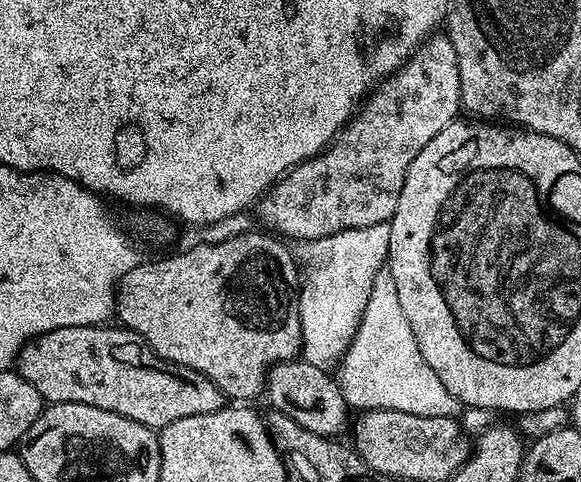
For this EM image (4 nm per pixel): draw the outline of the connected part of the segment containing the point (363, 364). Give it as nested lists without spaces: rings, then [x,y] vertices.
[[[387,269],[376,275],[356,335],[340,359],[338,368],[340,391],[352,409],[394,409],[398,413],[414,413],[418,417],[453,417],[462,407],[452,396],[450,389],[446,389],[446,385],[438,381],[438,373],[434,373],[434,369],[426,365],[426,357],[422,357],[422,349],[418,349],[418,341],[414,341],[414,329],[410,329],[410,321],[406,321],[406,313],[402,313],[402,305],[398,301],[398,285],[394,285],[392,272]]]

